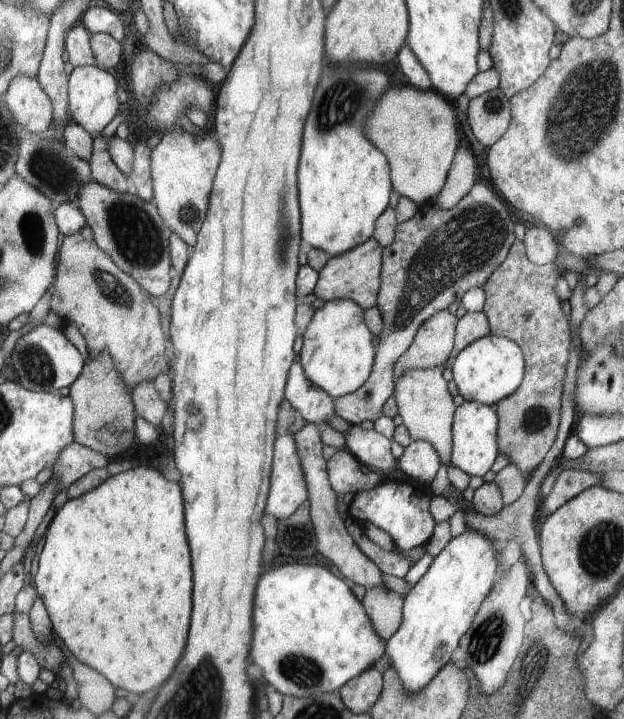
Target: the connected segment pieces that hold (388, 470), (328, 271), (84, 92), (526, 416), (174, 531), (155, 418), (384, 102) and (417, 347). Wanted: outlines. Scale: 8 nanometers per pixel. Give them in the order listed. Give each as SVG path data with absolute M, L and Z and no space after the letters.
M351 425L345 433L346 446L362 465L372 466L378 472L383 472L386 478L390 478L399 468L399 460L392 455L392 442L375 429L366 430L360 425Z
M372 236L347 253L330 257L324 268L319 270L319 281L313 293L325 301L352 299L364 309L369 309L377 304L382 288L382 270L383 246Z
M88 65L74 67L68 79L70 119L85 128L92 136L100 135L118 114L121 103L118 102L116 88L116 78L110 72L106 72L106 69Z
M517 238L506 260L483 286L483 311L489 320L491 334L518 343L526 355L526 376L522 384L510 396L498 401L496 408L500 415L499 452L509 456L510 463L517 464L521 473L529 476L544 460L557 437L566 362L570 354L570 326L554 290L560 280L558 265L552 262L538 266L525 254L524 241Z
M138 466L108 477L102 485L98 485L88 493L73 499L69 498L58 508L58 513L45 531L44 549L40 556L38 572L31 580L35 584L37 596L45 604L54 632L80 662L101 672L115 687L124 688L127 692L140 695L151 688L162 686L176 669L180 656L184 652L191 620L190 612L192 612L192 560L190 560L190 546L188 546L186 524L184 524L182 488L176 482L166 480L166 476L156 468Z
M142 381L132 391L136 410L140 416L148 422L158 426L167 408L167 402L159 397L159 391L155 389L155 381Z
M410 86L392 87L379 98L378 104L364 124L364 132L390 160L391 181L402 197L408 197L417 204L436 198L450 176L451 166L454 164L457 152L456 148L460 144L456 112L442 96L430 92L430 89L424 92L424 90L416 87L410 88Z
M444 309L420 325L412 346L399 358L395 366L396 376L410 369L446 366L446 358L452 354L454 346L456 324L459 324L458 318L448 312L448 309Z

